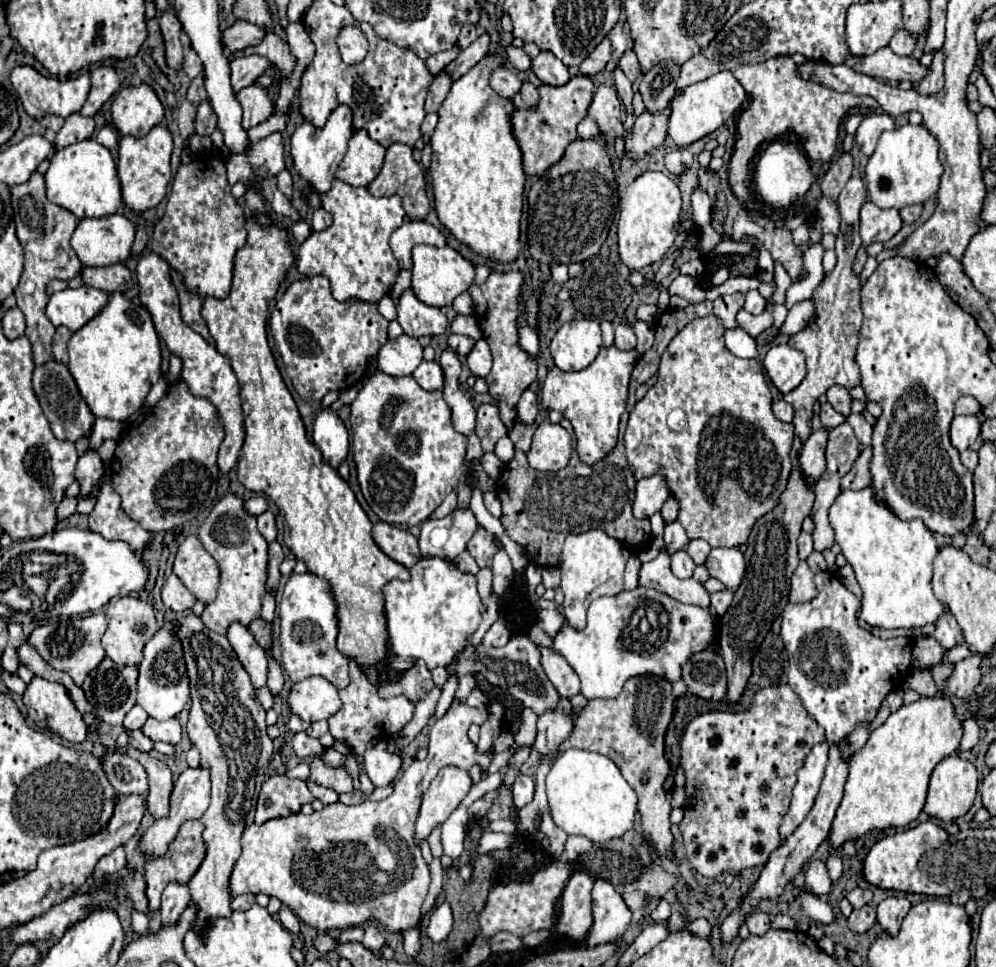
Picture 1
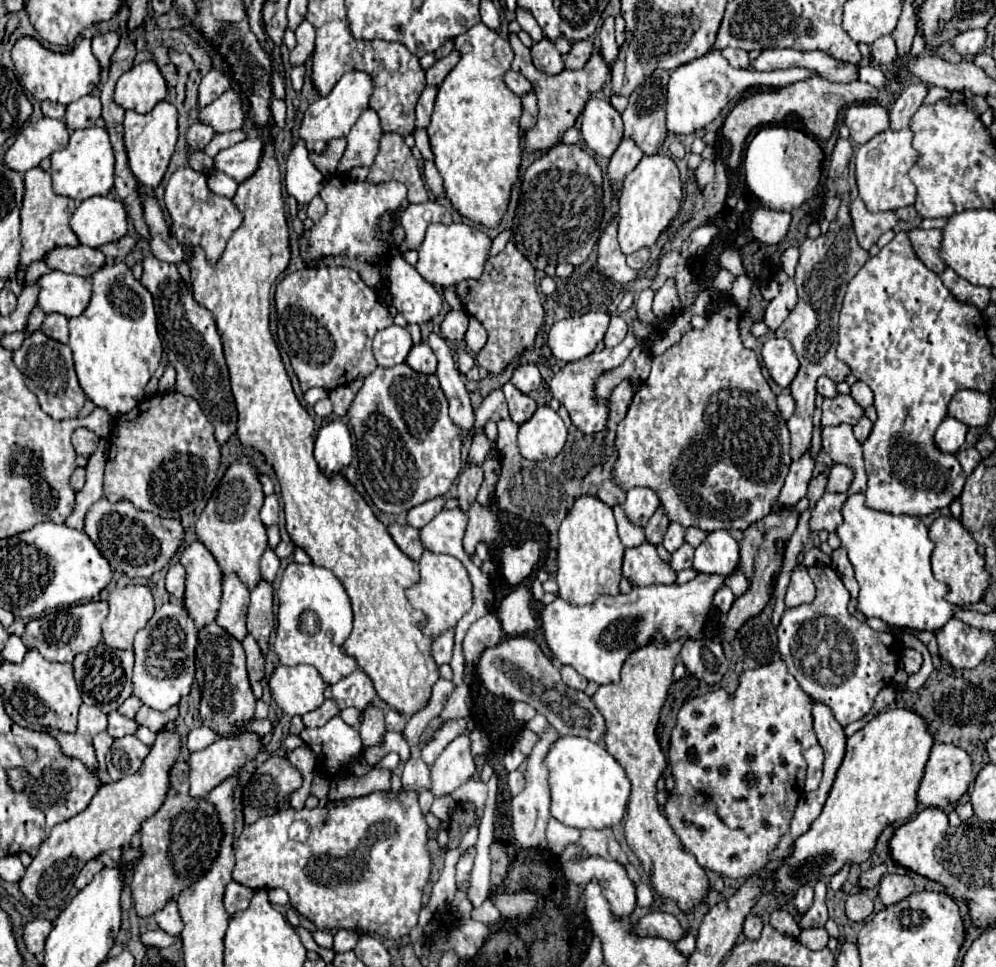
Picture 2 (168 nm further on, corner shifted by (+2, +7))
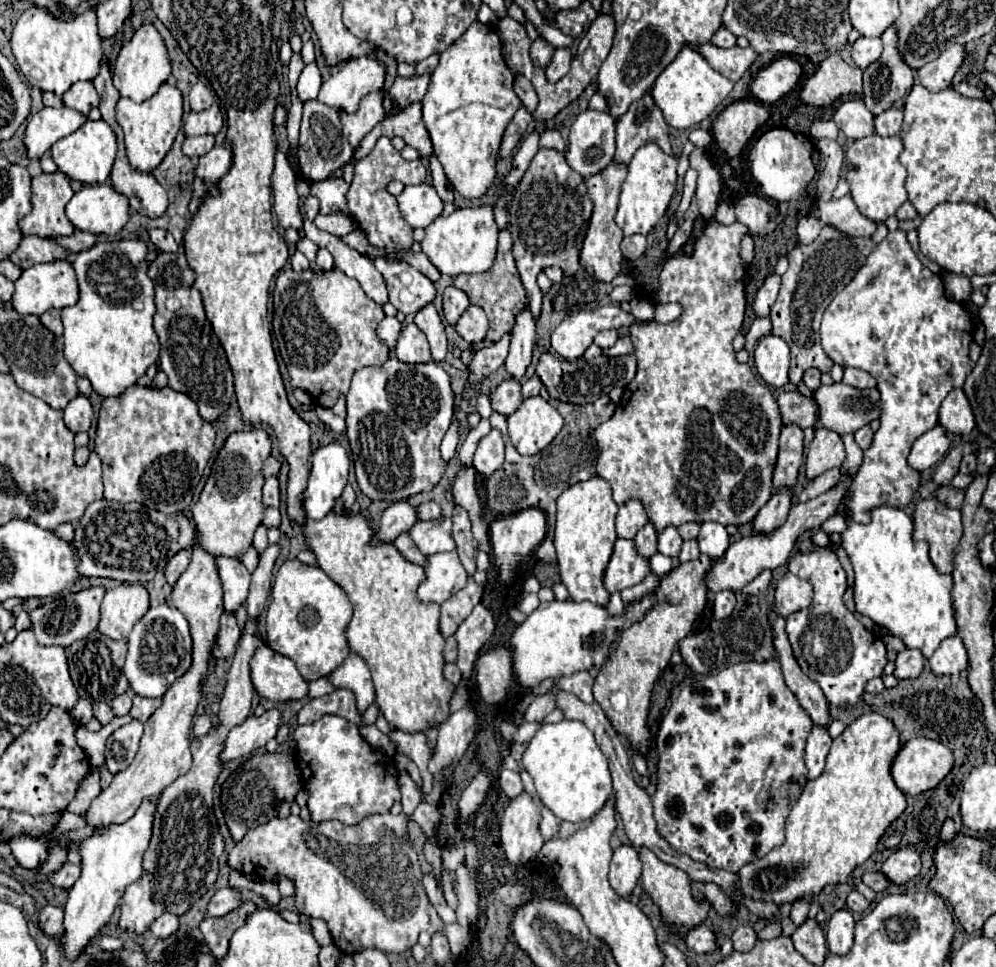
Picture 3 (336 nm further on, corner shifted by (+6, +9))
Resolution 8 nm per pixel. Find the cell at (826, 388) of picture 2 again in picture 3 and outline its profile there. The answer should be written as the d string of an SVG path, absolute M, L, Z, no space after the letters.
M808 368L808 370L804 372L802 382L804 382L810 390L816 390L816 388L820 386L820 370L818 370L818 368Z

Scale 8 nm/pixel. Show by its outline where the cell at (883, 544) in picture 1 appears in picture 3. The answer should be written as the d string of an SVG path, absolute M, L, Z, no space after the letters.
M880 506L874 508L870 516L872 516L870 524L856 524L846 514L846 530L840 534L842 548L848 554L856 574L856 586L854 586L856 610L872 618L878 626L888 628L890 634L902 638L908 648L918 648L926 658L930 658L944 638L956 634L956 620L952 620L952 596L950 596L952 576L940 574L932 566L928 558L928 544L914 542L912 538L914 522L904 510Z

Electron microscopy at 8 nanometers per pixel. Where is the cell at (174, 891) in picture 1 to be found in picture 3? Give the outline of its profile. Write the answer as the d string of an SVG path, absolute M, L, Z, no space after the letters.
M164 912L162 916L158 916L152 926L150 926L150 932L156 936L156 938L168 938L172 934L178 932L178 916L172 916L170 912Z

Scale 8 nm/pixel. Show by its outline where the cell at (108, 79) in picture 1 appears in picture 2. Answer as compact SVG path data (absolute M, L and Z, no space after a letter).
M108 30L104 34L92 36L92 52L96 54L102 68L108 68L110 56L118 46L118 38L120 38L120 34L116 30Z

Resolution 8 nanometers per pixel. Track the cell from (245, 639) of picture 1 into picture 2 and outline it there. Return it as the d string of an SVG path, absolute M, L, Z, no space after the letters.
M236 574L224 576L222 606L220 606L216 622L240 642L244 640L248 632L246 630L248 604L250 604L250 590L240 582L240 578Z

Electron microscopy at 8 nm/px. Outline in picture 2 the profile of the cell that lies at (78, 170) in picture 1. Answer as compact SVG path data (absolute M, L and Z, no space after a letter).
M90 126L82 130L74 130L70 136L70 142L64 150L58 150L52 154L52 184L54 190L62 196L68 196L76 202L96 196L96 194L108 194L114 186L114 150L110 144L110 136L106 128Z

